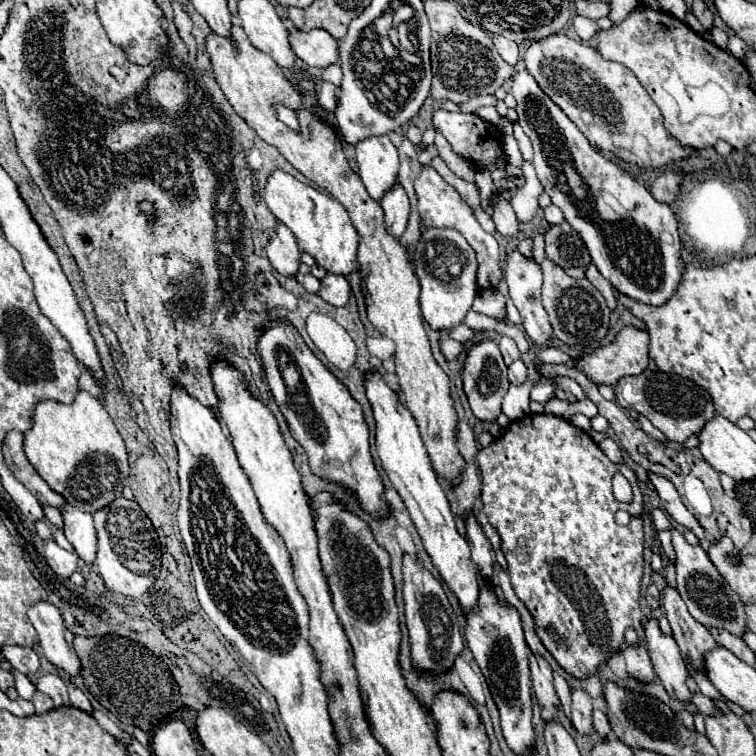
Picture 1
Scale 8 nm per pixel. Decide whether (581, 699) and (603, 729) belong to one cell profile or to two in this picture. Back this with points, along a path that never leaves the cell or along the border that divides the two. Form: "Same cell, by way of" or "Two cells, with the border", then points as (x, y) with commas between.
Two cells, with the border (594, 733), (592, 712), (595, 708)

